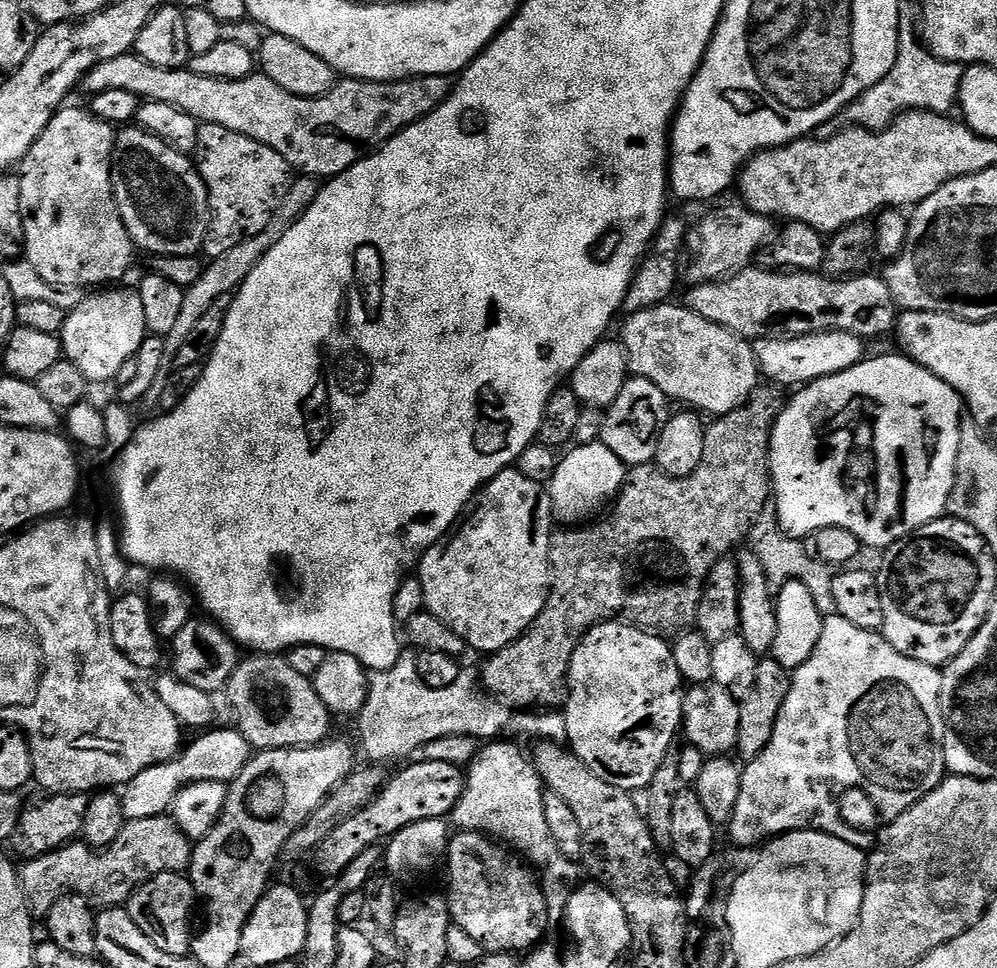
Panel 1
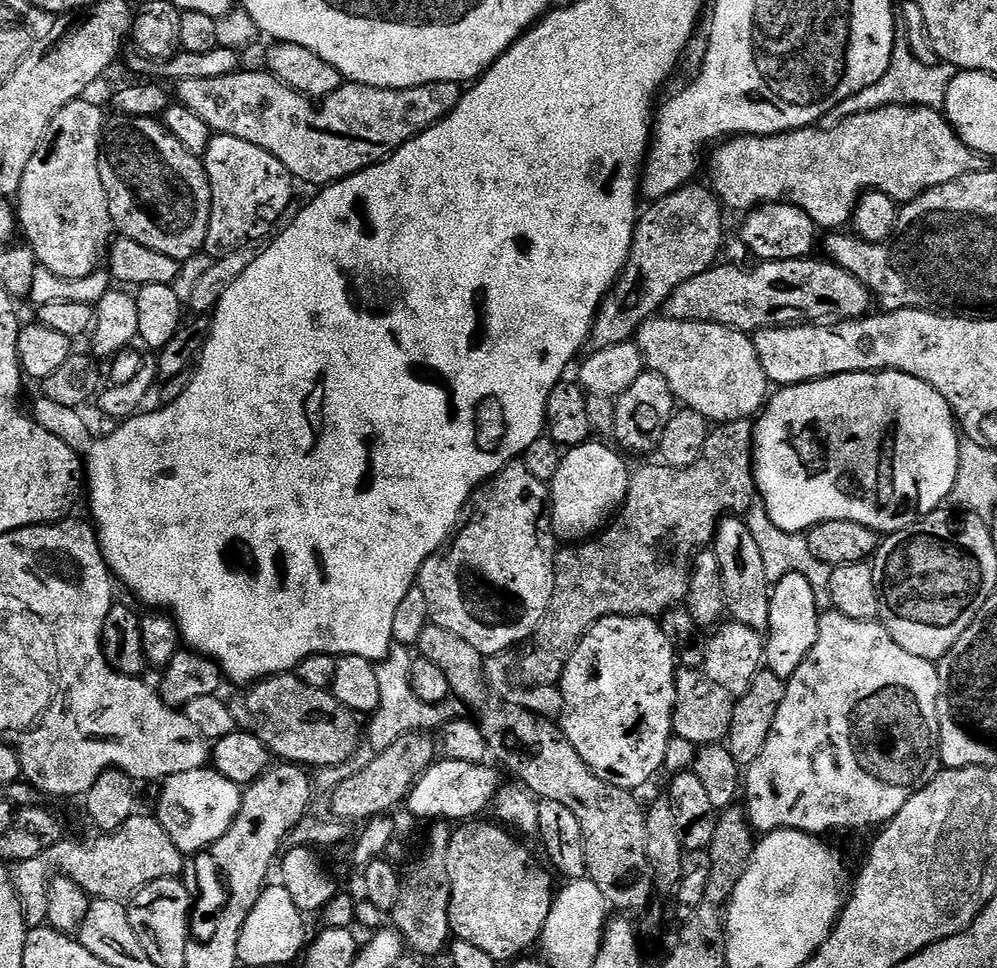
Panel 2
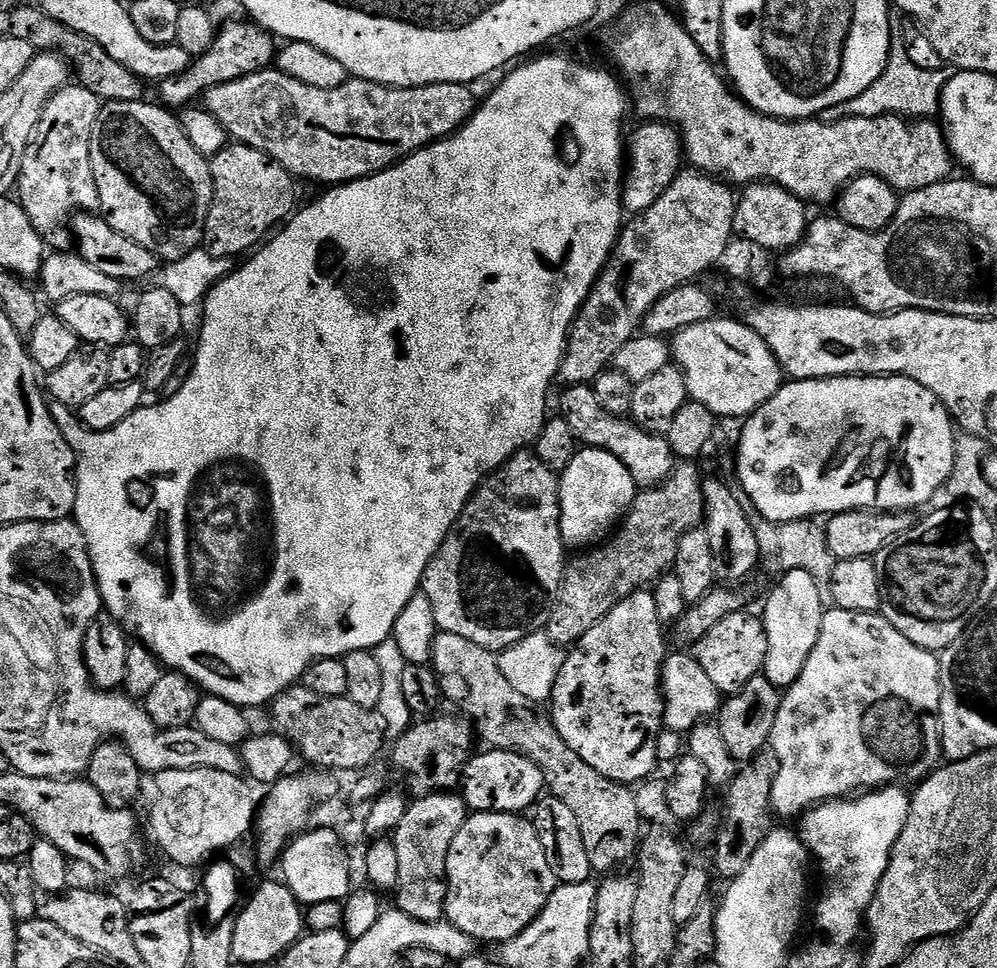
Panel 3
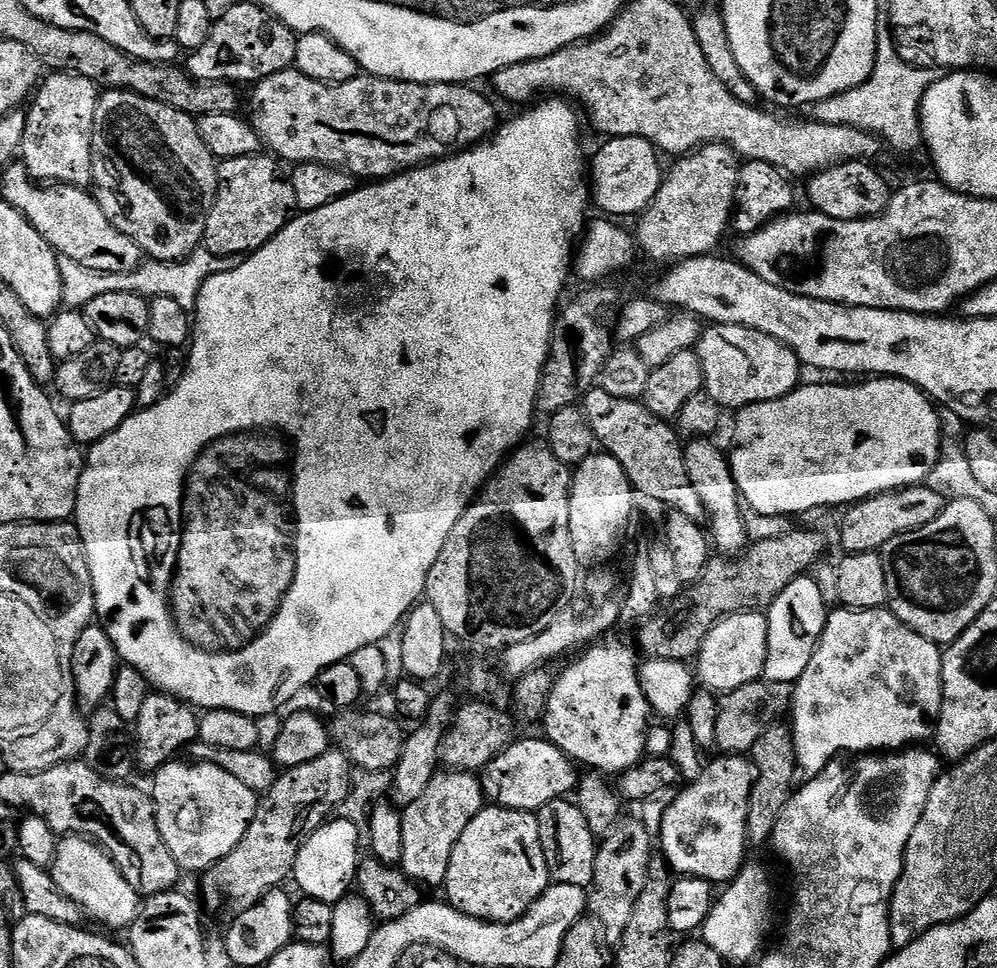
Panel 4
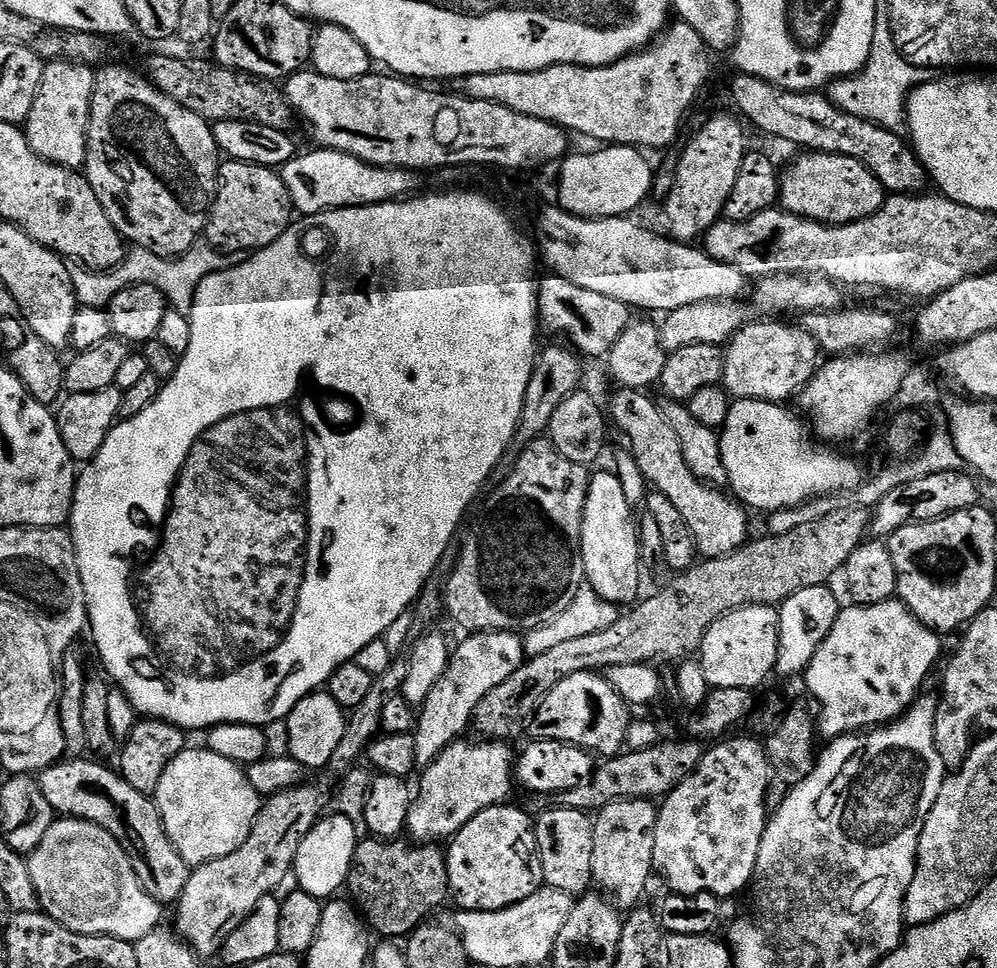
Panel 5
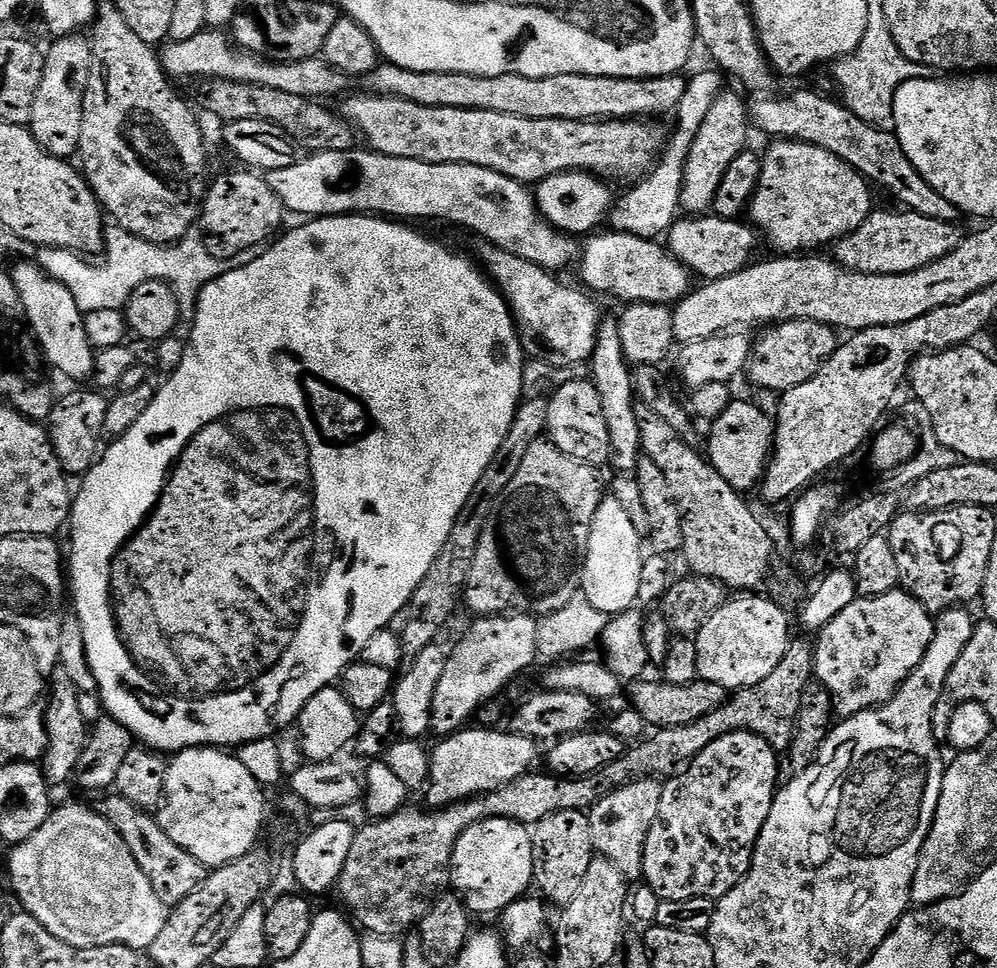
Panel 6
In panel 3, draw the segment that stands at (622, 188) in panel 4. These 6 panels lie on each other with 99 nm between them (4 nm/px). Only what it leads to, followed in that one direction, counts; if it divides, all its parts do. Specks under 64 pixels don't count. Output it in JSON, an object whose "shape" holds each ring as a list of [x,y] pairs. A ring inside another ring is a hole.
{"shape":[[[644,122],[641,128],[631,129],[626,144],[626,171],[624,173],[624,207],[629,213],[644,212],[674,182],[682,170],[682,141],[679,131],[664,122]]]}

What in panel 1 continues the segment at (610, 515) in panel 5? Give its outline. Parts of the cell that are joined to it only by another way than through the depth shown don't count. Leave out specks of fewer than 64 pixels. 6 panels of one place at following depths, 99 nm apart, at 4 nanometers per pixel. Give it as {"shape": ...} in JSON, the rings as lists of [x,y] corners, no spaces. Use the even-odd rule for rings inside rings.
{"shape":[[[576,444],[573,449],[560,456],[558,470],[554,470],[554,478],[546,485],[552,499],[552,515],[564,526],[580,526],[591,521],[604,503],[615,501],[626,475],[626,465],[605,444]]]}

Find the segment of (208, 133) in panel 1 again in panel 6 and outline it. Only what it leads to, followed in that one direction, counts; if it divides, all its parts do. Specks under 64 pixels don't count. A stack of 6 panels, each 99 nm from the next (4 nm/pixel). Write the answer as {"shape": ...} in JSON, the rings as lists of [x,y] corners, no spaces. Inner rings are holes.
{"shape":[[[256,170],[240,171],[244,172],[228,172],[209,183],[198,221],[199,227],[204,227],[206,250],[219,260],[235,260],[242,250],[267,245],[281,231],[280,223],[286,217],[284,203],[270,190],[265,177]]]}

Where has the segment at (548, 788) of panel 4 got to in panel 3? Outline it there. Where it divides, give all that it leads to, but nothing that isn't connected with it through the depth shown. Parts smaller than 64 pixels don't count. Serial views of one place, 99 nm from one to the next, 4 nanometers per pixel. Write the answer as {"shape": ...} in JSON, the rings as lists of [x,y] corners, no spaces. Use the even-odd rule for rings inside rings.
{"shape":[[[501,748],[473,755],[462,773],[462,795],[469,813],[515,812],[524,814],[545,795],[544,772],[530,758]]]}

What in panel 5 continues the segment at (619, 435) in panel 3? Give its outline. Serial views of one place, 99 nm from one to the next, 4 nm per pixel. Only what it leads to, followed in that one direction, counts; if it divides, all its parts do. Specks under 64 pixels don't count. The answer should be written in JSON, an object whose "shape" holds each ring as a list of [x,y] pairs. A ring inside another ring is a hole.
{"shape":[[[620,388],[606,404],[606,412],[614,423],[620,427],[632,457],[636,459],[638,470],[642,472],[649,485],[655,491],[666,494],[670,502],[686,518],[686,526],[690,526],[690,534],[696,543],[697,553],[705,560],[722,558],[734,554],[749,543],[748,515],[749,509],[733,498],[727,491],[719,487],[703,484],[686,466],[686,458],[682,458],[682,446],[670,422],[662,414],[660,404],[648,397],[647,391],[638,388]]]}

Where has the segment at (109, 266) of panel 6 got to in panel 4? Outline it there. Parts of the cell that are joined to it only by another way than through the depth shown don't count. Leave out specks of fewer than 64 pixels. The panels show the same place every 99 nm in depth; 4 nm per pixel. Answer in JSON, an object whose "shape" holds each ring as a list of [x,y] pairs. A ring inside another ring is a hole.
{"shape":[[[203,246],[195,248],[190,255],[175,262],[171,260],[145,259],[133,272],[126,274],[106,274],[95,272],[65,256],[60,257],[60,274],[62,278],[62,304],[68,310],[83,310],[98,294],[138,294],[145,298],[161,296],[174,298],[182,310],[191,313],[196,306],[200,288],[214,274],[234,270],[239,266],[239,256],[215,256]]]}

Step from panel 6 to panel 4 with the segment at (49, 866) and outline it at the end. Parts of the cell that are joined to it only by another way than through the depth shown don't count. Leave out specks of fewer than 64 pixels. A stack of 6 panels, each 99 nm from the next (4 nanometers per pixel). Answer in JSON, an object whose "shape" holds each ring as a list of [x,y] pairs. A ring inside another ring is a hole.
{"shape":[[[66,836],[57,843],[56,856],[50,865],[50,875],[56,889],[80,909],[85,917],[97,920],[108,928],[127,929],[136,919],[142,897],[122,878],[108,853],[92,840],[83,836]]]}

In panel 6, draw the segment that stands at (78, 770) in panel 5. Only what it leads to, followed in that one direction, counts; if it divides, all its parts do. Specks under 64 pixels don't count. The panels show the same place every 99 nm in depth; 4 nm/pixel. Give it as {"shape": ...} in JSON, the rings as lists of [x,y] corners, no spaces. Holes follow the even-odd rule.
{"shape":[[[108,795],[103,797],[105,800],[98,805],[98,811],[112,823],[118,834],[122,834],[126,846],[130,846],[130,854],[134,854],[134,862],[138,862],[138,866],[142,866],[142,874],[150,878],[154,894],[158,894],[158,898],[162,898],[162,902],[169,906],[181,904],[183,900],[190,898],[190,894],[194,894],[194,890],[198,890],[198,886],[206,882],[210,869],[198,862],[194,854],[182,850],[178,842],[172,841],[170,834],[162,830],[159,819],[151,811],[134,806],[134,802],[121,796]]]}

